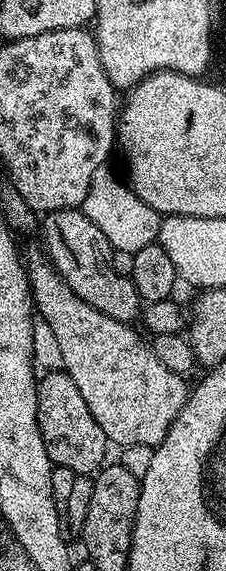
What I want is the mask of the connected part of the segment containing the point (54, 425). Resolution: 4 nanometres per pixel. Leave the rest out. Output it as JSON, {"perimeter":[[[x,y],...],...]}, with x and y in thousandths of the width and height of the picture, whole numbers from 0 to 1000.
{"perimeter":[[[279,646],[230,648],[173,664],[159,678],[168,722],[159,741],[186,757],[186,771],[204,778],[204,792],[235,816],[288,816],[350,830],[420,832],[465,814],[460,800],[478,795],[487,776],[478,765],[434,750],[434,736],[381,715],[381,701],[363,701],[363,687],[345,687],[345,673]]]}

